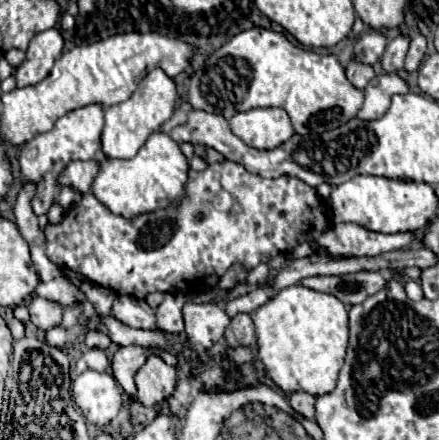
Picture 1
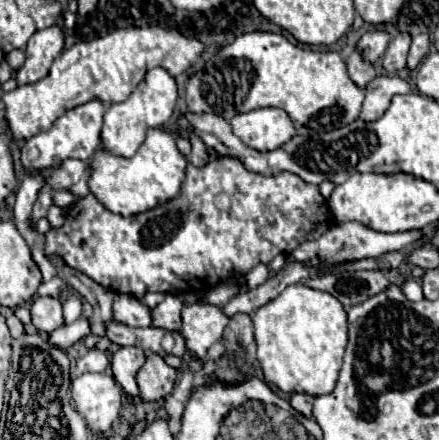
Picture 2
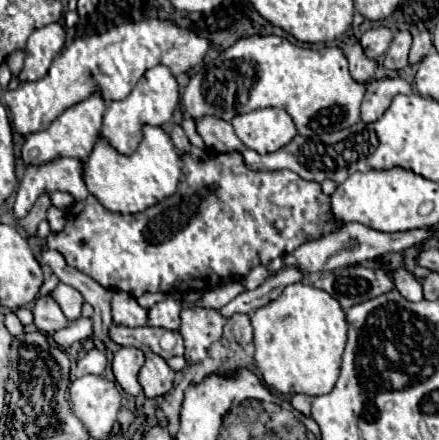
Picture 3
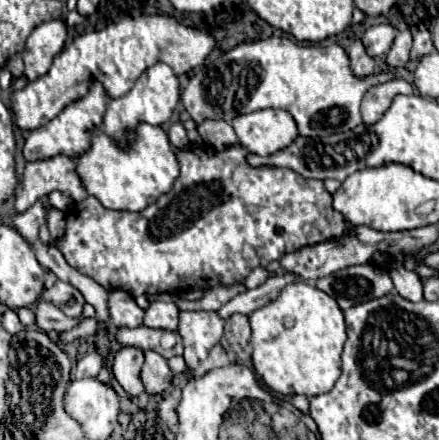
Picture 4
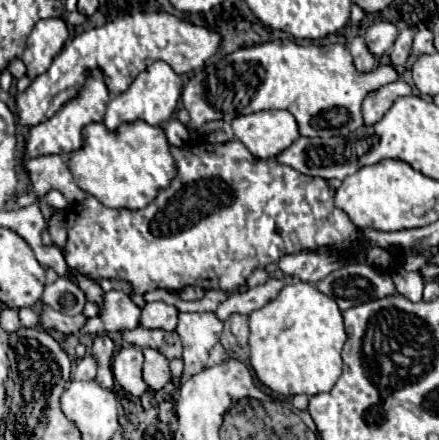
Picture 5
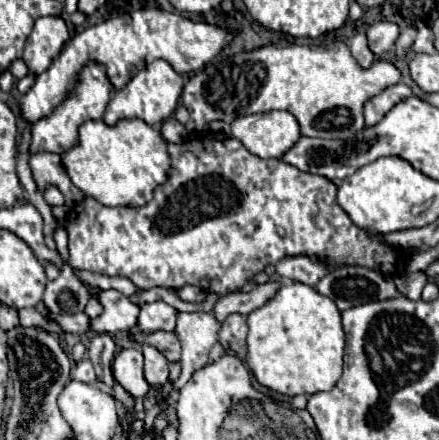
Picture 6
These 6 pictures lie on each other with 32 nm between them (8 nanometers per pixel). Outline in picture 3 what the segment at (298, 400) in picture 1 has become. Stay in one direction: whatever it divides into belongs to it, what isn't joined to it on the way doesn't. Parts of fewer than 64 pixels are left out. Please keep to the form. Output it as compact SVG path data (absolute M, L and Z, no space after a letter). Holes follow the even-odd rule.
M294 394L294 396L290 398L290 404L292 404L298 412L302 412L304 416L310 416L310 406L312 406L312 398L310 398L310 396L306 396L306 394Z

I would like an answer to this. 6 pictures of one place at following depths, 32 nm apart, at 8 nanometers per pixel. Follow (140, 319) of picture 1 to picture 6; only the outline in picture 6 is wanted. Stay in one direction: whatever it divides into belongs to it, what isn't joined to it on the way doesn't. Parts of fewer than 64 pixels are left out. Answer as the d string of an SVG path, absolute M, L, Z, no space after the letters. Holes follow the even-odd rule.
M102 290L98 294L100 304L104 306L104 312L90 324L90 332L106 332L106 334L114 334L114 332L128 332L138 324L138 312L140 308L136 304L132 304L128 300L128 296L124 296L118 290Z

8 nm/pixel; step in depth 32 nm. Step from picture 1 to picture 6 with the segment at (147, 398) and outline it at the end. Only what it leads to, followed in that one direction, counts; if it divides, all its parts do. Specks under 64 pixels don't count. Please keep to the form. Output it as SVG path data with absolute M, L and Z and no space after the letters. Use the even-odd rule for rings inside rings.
M144 346L144 378L150 386L158 388L168 382L168 360L152 346Z

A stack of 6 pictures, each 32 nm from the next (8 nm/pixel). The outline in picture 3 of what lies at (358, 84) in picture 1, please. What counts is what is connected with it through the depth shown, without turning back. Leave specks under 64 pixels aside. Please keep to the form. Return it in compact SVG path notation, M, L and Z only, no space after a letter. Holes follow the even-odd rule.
M354 44L354 48L348 54L348 64L350 64L350 76L358 84L366 84L368 80L374 78L374 62L368 60L360 48L360 44Z

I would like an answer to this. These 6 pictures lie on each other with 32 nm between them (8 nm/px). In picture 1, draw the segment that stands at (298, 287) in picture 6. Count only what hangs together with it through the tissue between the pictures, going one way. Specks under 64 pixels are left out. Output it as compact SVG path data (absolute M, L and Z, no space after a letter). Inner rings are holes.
M294 284L282 288L268 304L254 314L258 334L258 358L270 376L270 320L276 320L276 384L284 392L304 390L312 396L328 394L336 388L338 370L344 364L348 348L348 310L332 294L316 292Z

